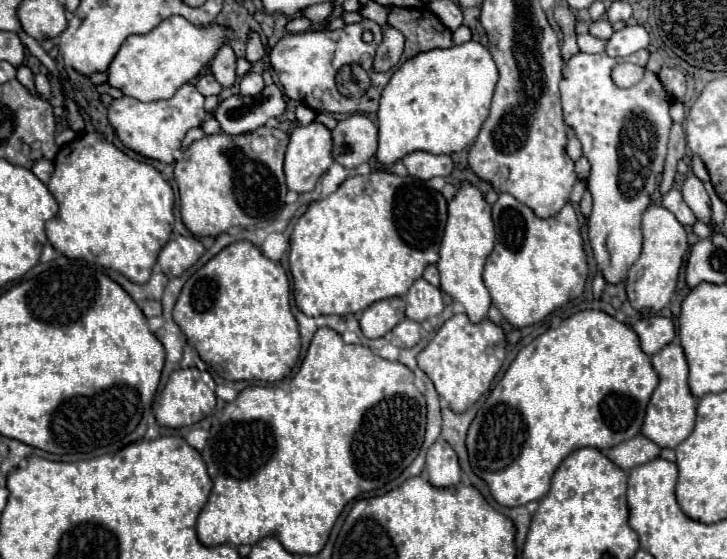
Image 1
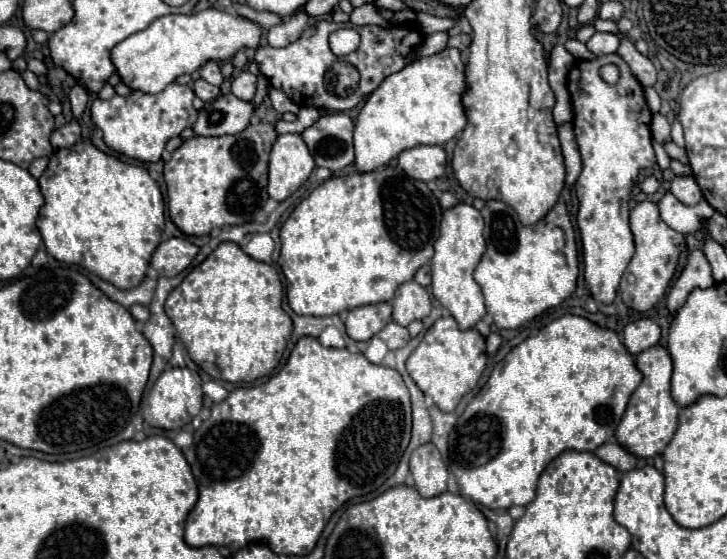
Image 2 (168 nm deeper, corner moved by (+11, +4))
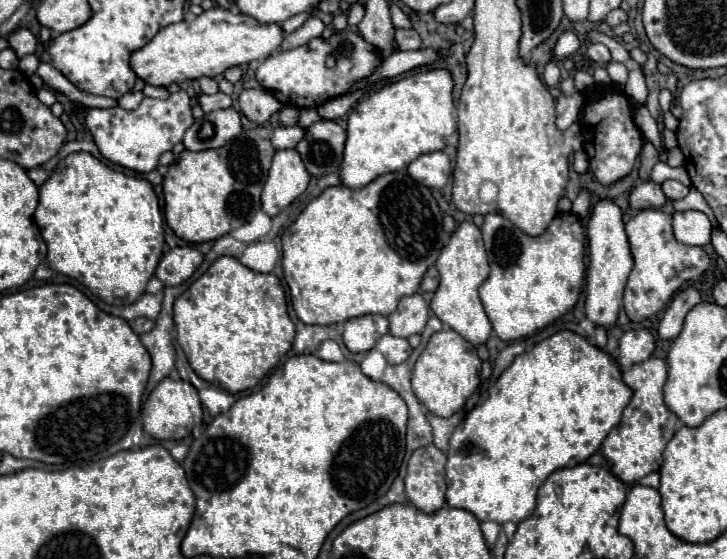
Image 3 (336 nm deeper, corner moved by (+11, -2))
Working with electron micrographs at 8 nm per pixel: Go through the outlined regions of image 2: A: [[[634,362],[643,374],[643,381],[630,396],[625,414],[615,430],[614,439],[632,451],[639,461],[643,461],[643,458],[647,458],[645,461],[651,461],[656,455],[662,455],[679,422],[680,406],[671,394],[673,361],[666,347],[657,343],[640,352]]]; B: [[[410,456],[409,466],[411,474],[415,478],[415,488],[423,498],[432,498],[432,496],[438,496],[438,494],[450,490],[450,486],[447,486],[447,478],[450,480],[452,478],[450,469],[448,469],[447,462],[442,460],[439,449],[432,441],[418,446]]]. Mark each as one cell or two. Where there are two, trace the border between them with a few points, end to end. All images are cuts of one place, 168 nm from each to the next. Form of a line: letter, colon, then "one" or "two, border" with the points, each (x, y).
A: one
B: one

